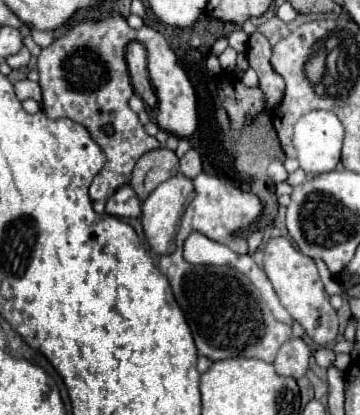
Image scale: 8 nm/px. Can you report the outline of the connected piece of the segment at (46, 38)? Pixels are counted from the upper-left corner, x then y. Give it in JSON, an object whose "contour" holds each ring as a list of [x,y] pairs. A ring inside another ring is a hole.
{"contour":[[[31,27],[31,33],[33,33],[33,39],[39,47],[49,47],[53,43],[53,37],[55,37],[53,31],[37,31],[33,27]]]}

